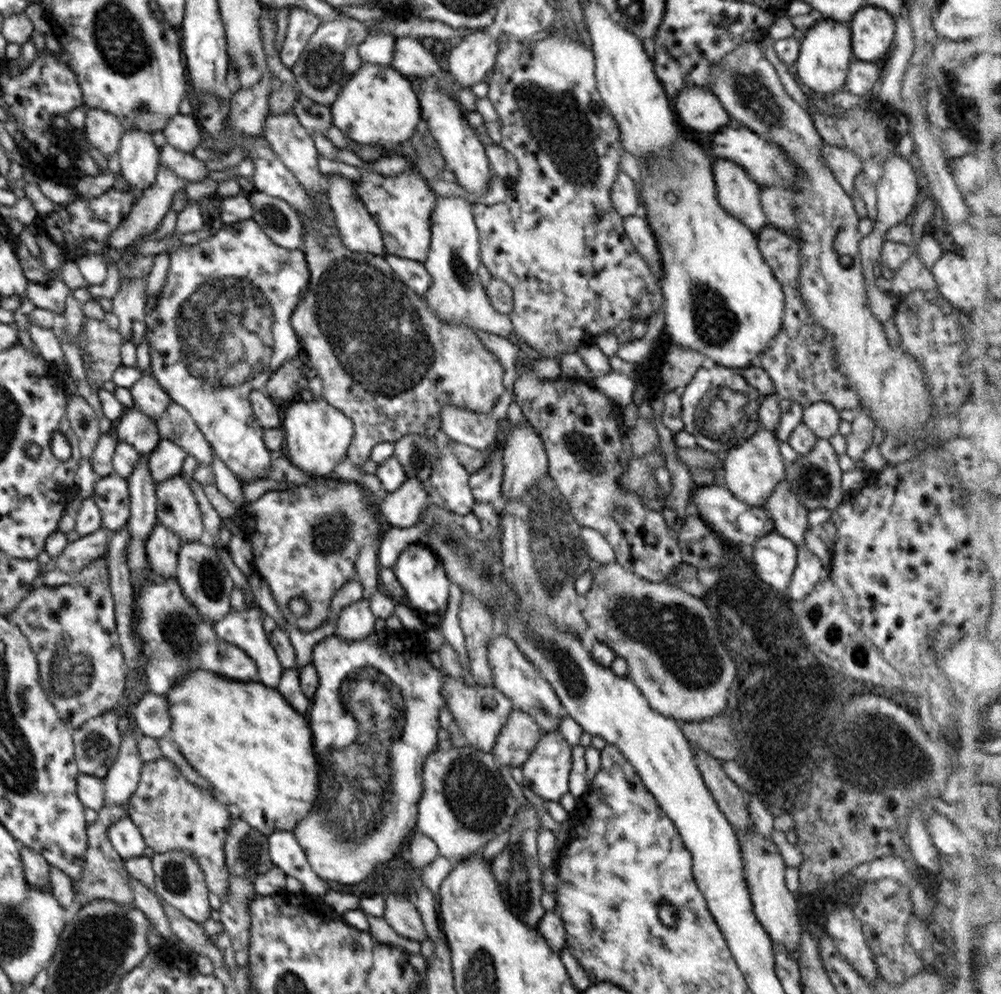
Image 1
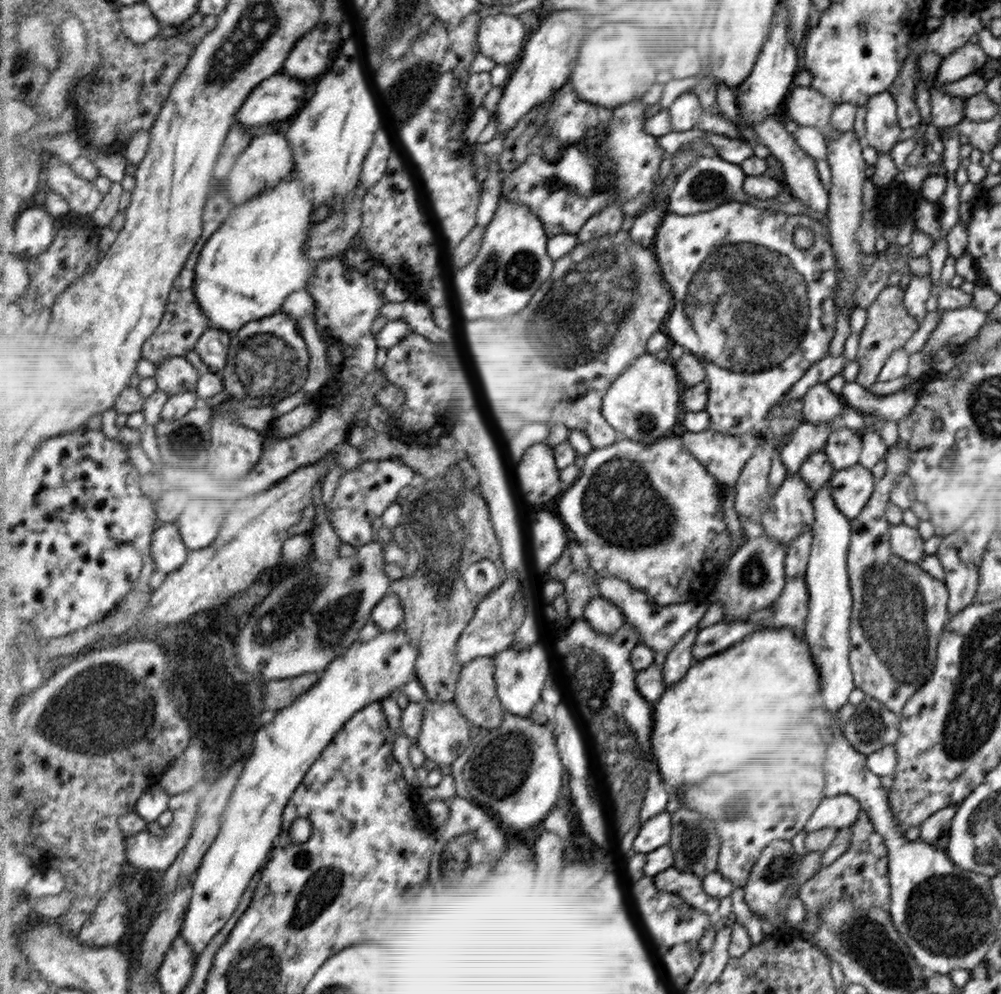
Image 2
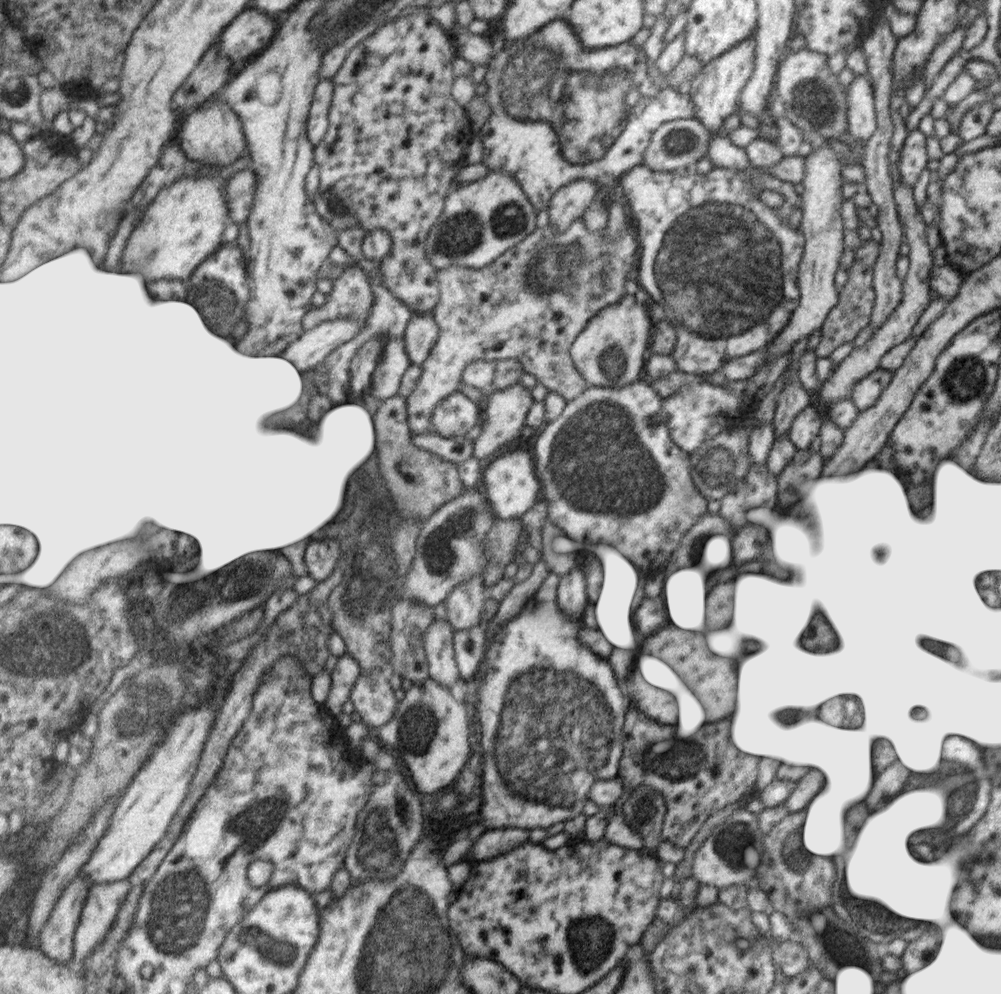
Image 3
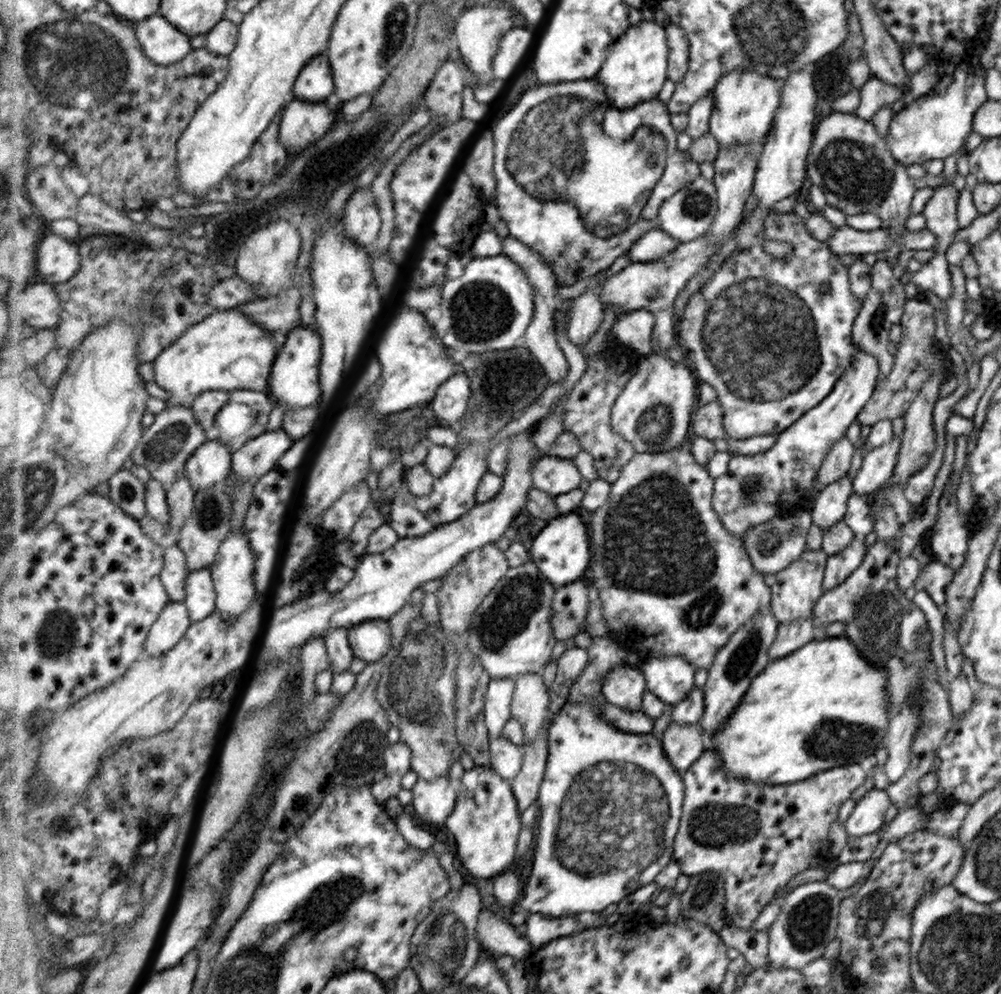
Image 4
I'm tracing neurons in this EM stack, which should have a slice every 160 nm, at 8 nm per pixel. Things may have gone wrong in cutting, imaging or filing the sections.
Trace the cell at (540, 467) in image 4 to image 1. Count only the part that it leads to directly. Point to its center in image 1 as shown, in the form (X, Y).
(404, 507)

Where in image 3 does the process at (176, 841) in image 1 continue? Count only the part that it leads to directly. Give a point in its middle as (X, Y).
(696, 769)

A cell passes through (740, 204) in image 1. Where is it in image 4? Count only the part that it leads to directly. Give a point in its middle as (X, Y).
(267, 258)

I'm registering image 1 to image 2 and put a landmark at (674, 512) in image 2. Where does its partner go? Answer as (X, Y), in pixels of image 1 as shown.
(289, 538)

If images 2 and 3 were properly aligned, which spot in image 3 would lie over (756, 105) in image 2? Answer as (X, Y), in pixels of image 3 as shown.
(736, 67)

